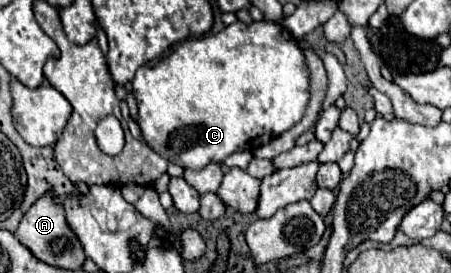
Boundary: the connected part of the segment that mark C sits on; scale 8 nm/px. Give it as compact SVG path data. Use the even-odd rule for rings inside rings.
M237 21L217 35L207 33L181 43L153 67L139 67L133 95L139 103L139 127L145 143L171 163L203 169L207 163L223 163L235 151L255 151L297 125L309 101L309 67L295 37L281 23L245 25Z

